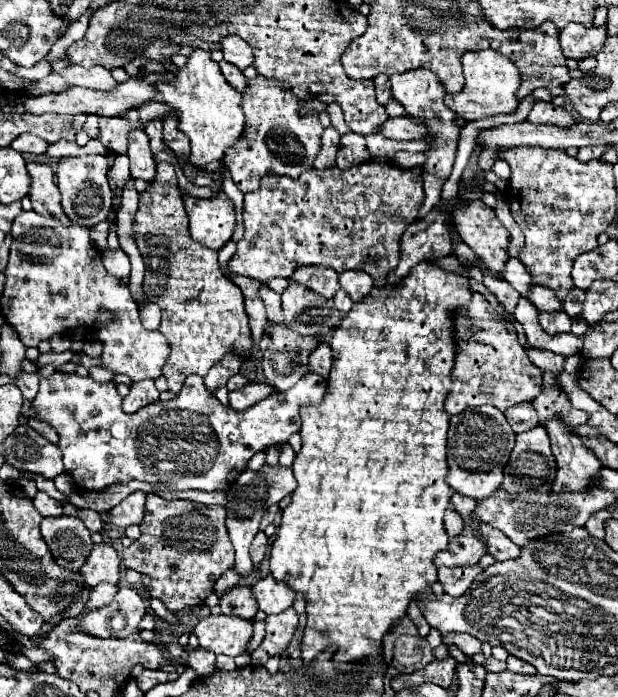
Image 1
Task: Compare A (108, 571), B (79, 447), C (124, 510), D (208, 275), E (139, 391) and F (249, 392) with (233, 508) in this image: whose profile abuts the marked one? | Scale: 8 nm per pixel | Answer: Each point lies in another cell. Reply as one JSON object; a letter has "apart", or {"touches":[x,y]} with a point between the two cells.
{"A":"apart","B":{"touches":[241,472]},"C":"apart","D":"apart","E":"apart","F":"apart"}

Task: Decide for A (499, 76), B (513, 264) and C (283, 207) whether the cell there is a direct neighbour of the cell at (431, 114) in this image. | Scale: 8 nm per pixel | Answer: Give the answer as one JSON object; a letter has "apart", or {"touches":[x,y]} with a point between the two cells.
{"A":{"touches":[448,107]},"B":"apart","C":{"touches":[423,192]}}

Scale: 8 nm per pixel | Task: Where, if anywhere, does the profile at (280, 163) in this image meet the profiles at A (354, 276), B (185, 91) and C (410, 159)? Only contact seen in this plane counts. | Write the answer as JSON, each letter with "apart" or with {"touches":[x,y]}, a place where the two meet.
{"A":"apart","B":{"touches":[243,128]},"C":"apart"}

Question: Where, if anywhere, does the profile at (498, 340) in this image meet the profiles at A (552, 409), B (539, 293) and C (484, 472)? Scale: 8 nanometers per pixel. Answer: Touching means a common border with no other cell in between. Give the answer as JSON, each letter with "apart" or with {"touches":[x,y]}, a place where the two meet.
{"A":{"touches":[541,389]},"B":"apart","C":{"touches":[479,406]}}

